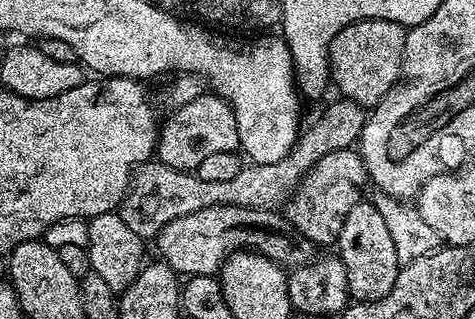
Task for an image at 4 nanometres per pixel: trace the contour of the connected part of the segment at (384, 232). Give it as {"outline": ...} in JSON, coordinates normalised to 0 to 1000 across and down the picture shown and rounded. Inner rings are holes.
{"outline":[[[754,636],[745,658],[737,658],[737,671],[728,671],[728,696],[720,696],[720,734],[712,755],[712,799],[720,834],[728,834],[733,922],[743,944],[802,940],[821,922],[821,909],[829,909],[829,884],[846,831],[815,696],[783,636]]]}

